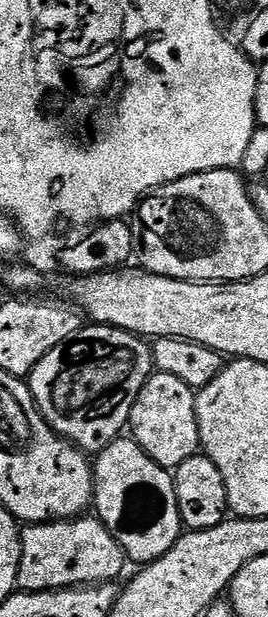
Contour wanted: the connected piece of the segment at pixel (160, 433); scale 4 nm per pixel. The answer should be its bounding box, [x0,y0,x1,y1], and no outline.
[128,373,200,469]

